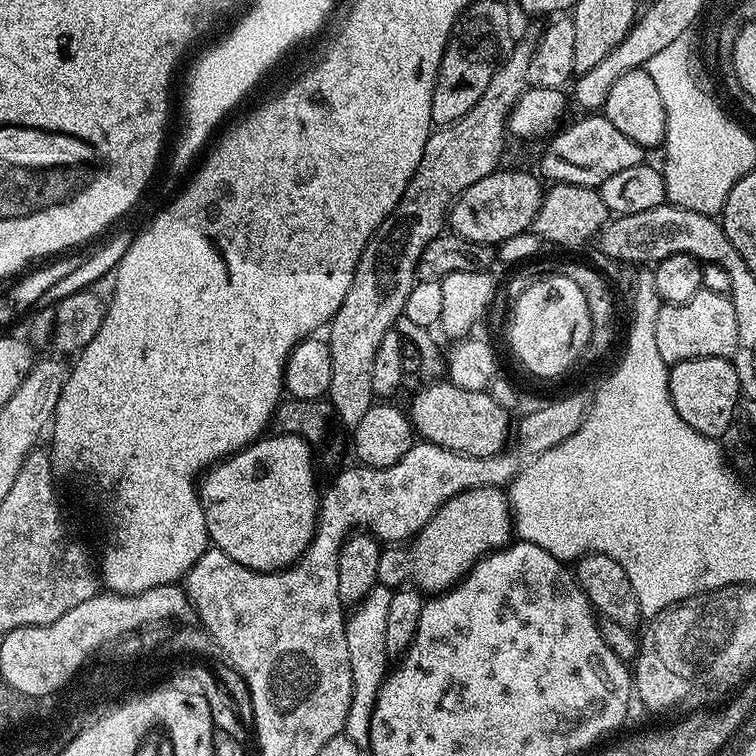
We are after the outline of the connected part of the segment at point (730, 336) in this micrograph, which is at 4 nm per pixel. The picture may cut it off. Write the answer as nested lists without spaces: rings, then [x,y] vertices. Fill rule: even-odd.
[[[701,290],[690,302],[661,306],[654,334],[658,351],[670,366],[690,358],[732,358],[738,350],[738,314],[734,314],[734,306],[727,295]]]

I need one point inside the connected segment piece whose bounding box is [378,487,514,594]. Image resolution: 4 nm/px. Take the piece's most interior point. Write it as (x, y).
(474, 523)

